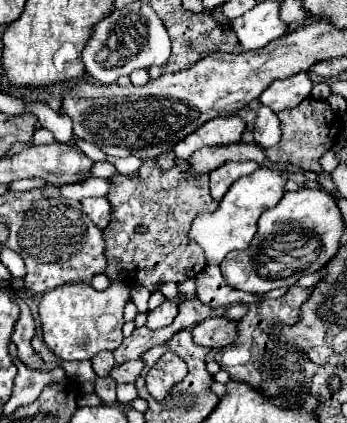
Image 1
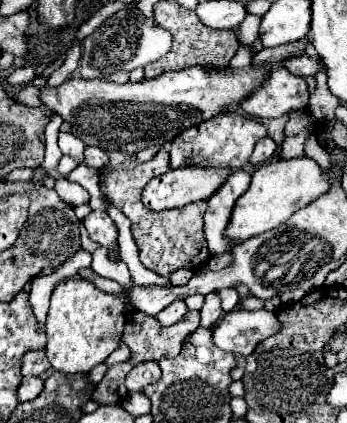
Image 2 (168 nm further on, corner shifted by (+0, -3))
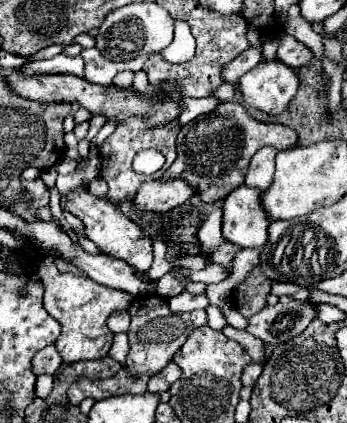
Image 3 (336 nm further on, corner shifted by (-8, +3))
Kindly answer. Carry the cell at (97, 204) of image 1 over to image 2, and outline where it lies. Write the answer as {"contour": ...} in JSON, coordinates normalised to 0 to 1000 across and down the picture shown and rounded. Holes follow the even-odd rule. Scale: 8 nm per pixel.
{"contour":[[[259,501],[242,520],[242,534],[248,534],[265,572],[282,572],[288,582],[329,591],[334,567],[340,567],[340,539],[305,501]]]}

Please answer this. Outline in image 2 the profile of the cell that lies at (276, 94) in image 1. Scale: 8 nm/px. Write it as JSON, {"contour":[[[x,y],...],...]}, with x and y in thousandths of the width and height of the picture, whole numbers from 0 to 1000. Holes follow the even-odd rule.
{"contour":[[[818,156],[790,161],[732,217],[692,241],[692,255],[744,279],[807,279],[813,270],[876,260],[893,227],[876,184],[836,175]]]}

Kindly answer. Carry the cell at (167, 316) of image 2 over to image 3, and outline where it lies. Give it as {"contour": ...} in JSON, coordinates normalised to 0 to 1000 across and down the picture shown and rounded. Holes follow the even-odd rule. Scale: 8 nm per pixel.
{"contour":[[[524,690],[501,704],[484,704],[484,723],[496,728],[496,738],[553,738],[553,733],[571,733],[571,728],[594,728],[599,723],[599,704],[594,695],[542,695],[542,690]]]}

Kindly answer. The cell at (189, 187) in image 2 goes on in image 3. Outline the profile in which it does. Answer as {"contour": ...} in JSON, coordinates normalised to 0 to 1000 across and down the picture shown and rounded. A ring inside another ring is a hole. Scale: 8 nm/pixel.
{"contour":[[[444,426],[415,430],[392,459],[386,487],[398,501],[450,501],[450,506],[484,506],[501,492],[536,482],[565,449],[548,435],[530,435],[524,426]]]}

